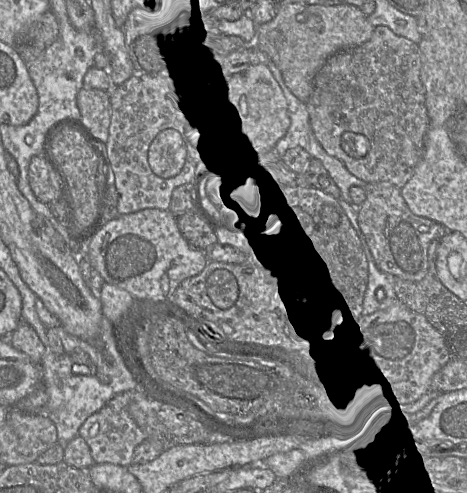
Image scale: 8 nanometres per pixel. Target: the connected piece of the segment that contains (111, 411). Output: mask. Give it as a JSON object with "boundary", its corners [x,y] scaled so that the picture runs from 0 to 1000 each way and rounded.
{"boundary":[[[283,795],[251,799],[173,862],[167,884],[191,905],[203,941],[238,939],[261,947],[283,941],[289,909],[313,890],[313,880],[274,836],[283,811]]]}

